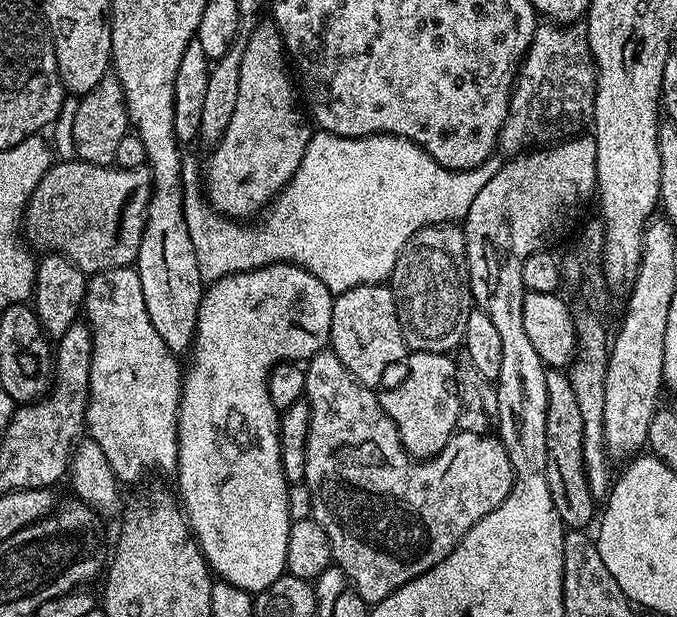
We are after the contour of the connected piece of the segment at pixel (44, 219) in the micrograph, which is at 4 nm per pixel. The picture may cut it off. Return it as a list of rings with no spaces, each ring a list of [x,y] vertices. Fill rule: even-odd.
[[[79,158],[61,159],[38,182],[26,209],[26,240],[29,245],[48,254],[59,254],[74,261],[85,274],[108,272],[111,268],[135,265],[142,246],[142,234],[152,197],[152,173],[147,167],[117,168],[91,164]]]

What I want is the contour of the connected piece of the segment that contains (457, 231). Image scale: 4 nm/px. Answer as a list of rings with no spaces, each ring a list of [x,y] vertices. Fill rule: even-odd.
[[[456,222],[431,224],[414,233],[398,254],[390,287],[405,349],[445,354],[451,353],[451,348],[459,349],[464,342],[466,318],[474,311],[463,227]]]

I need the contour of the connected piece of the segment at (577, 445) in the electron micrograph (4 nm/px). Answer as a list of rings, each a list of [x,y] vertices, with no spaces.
[[[560,370],[546,371],[546,478],[554,510],[562,518],[565,529],[584,530],[598,516],[598,501],[590,494],[586,470],[582,462],[582,414],[574,399],[574,386]]]

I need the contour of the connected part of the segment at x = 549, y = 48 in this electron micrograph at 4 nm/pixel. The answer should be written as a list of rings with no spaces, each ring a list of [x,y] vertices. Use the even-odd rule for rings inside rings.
[[[540,22],[516,74],[508,117],[500,131],[499,151],[505,157],[519,156],[533,146],[551,146],[561,140],[583,133],[589,127],[596,93],[596,63],[590,54],[588,34],[580,26],[561,26],[555,22]]]

